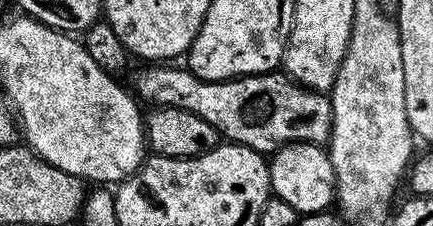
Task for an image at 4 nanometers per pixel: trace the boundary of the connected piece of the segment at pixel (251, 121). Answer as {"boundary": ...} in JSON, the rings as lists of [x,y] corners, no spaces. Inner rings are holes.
{"boundary":[[[154,62],[149,66],[142,66],[135,74],[132,92],[143,105],[188,110],[196,114],[196,118],[204,118],[204,122],[215,128],[223,141],[243,144],[263,154],[273,154],[286,144],[322,146],[329,141],[334,121],[329,95],[324,92],[313,92],[311,88],[297,84],[285,71],[258,72],[255,76],[235,76],[232,80],[202,80],[195,72],[191,72],[189,67],[170,67],[174,66],[166,62]]]}

